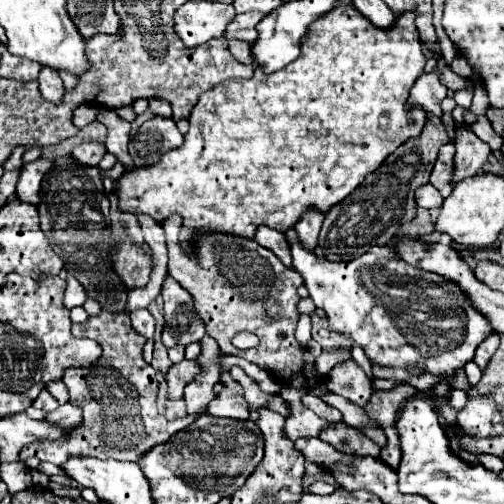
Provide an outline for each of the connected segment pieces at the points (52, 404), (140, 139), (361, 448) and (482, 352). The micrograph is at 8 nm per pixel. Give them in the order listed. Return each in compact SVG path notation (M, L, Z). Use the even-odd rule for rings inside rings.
M43 389L39 393L39 397L33 401L33 407L35 409L43 409L45 413L49 413L49 411L55 411L59 407L59 403L57 403L57 399L47 389Z
M153 117L145 121L135 137L129 141L129 153L135 161L135 167L155 165L167 151L183 145L183 135L179 133L173 119Z
M337 423L337 425L331 425L327 431L323 431L319 435L325 443L333 445L337 451L345 453L345 455L351 455L351 457L365 457L365 455L373 455L373 457L379 457L379 447L369 441L361 429L355 429L355 427L349 427L345 423Z
M491 333L491 335L489 335L489 337L487 337L479 347L477 347L473 361L475 361L481 369L485 369L497 347L499 347L499 337L497 337L495 333Z

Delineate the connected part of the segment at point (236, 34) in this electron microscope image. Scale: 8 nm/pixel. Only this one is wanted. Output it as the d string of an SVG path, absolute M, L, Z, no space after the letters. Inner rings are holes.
M243 13L243 15L235 15L235 19L227 25L225 29L225 39L239 39L245 43L253 43L257 39L257 29L255 25L263 19L261 13Z

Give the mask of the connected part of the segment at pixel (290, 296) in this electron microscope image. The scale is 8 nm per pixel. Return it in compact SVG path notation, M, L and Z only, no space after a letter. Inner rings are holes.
M171 215L161 227L167 237L169 275L193 295L195 309L205 321L207 335L219 343L221 353L245 357L247 361L273 371L279 381L285 379L289 385L313 387L317 383L315 359L309 349L295 341L293 335L299 321L297 289L303 285L301 275L285 267L273 251L261 247L255 239L219 231L203 231L193 239L193 255L189 255L179 243L179 233L183 229L181 217ZM241 331L255 333L259 337L259 345L247 351L233 347L231 339Z

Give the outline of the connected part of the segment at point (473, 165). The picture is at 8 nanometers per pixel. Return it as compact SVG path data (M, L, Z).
M463 107L453 109L453 119L459 123L459 131L455 133L455 157L453 157L453 181L451 185L459 183L465 177L477 175L483 163L487 161L491 149L485 145L475 133L467 131L463 125Z

